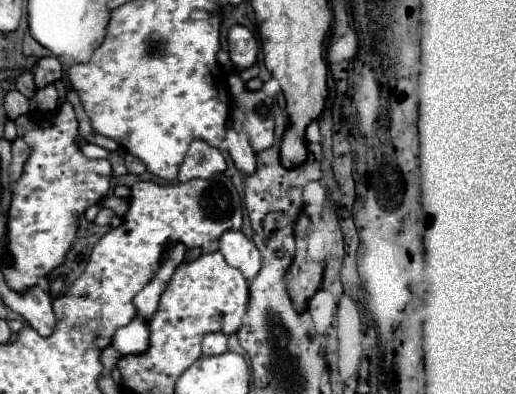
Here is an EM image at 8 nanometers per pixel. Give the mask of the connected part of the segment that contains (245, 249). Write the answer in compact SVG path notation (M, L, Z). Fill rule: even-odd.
M226 230L220 236L220 252L224 254L224 260L244 272L248 280L252 280L260 270L260 252L254 242L240 230Z

